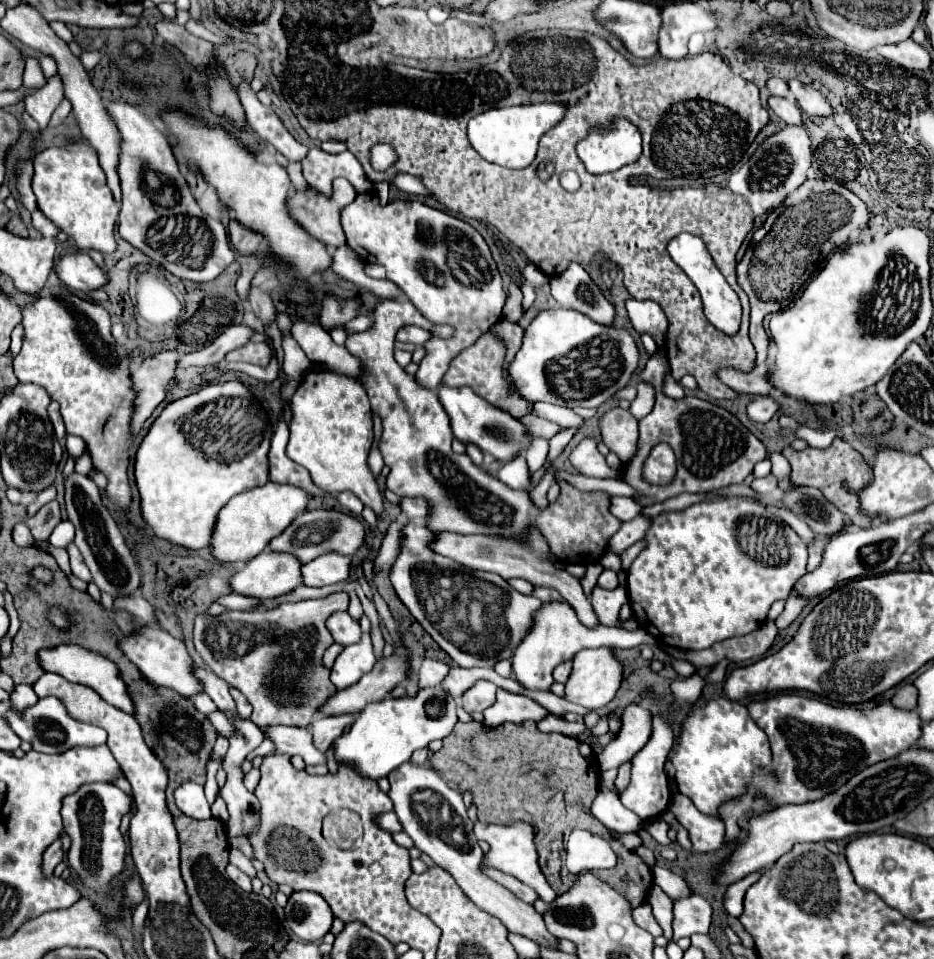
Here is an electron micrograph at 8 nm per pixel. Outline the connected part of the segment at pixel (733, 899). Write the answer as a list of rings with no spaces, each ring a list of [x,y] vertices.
[[[759,871],[751,873],[745,879],[741,879],[741,881],[737,881],[737,883],[727,887],[727,891],[723,895],[723,905],[725,905],[725,911],[729,915],[735,915],[735,917],[741,915],[741,911],[743,911],[743,895],[745,895],[747,887],[759,879],[759,875],[761,875]]]

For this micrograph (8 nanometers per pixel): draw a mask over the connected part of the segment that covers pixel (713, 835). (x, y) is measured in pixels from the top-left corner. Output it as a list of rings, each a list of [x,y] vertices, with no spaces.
[[[681,793],[673,795],[669,811],[677,817],[677,821],[689,831],[689,839],[693,843],[693,851],[715,851],[725,839],[725,825],[719,817],[707,817],[699,813],[689,797]]]

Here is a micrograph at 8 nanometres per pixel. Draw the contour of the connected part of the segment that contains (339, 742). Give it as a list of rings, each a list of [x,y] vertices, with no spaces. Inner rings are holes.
[[[421,689],[415,697],[385,697],[379,703],[367,705],[355,719],[349,731],[343,731],[331,745],[337,765],[351,765],[363,779],[379,781],[387,777],[401,763],[409,761],[411,753],[427,747],[431,739],[443,739],[451,733],[457,715],[453,709],[443,709],[445,693],[435,689]]]

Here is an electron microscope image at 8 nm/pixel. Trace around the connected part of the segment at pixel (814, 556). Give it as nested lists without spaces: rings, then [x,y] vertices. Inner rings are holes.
[[[815,537],[807,549],[809,549],[809,565],[807,565],[807,571],[813,571],[819,563],[821,563],[821,555],[823,555],[823,549],[825,545],[831,541],[833,537]]]

